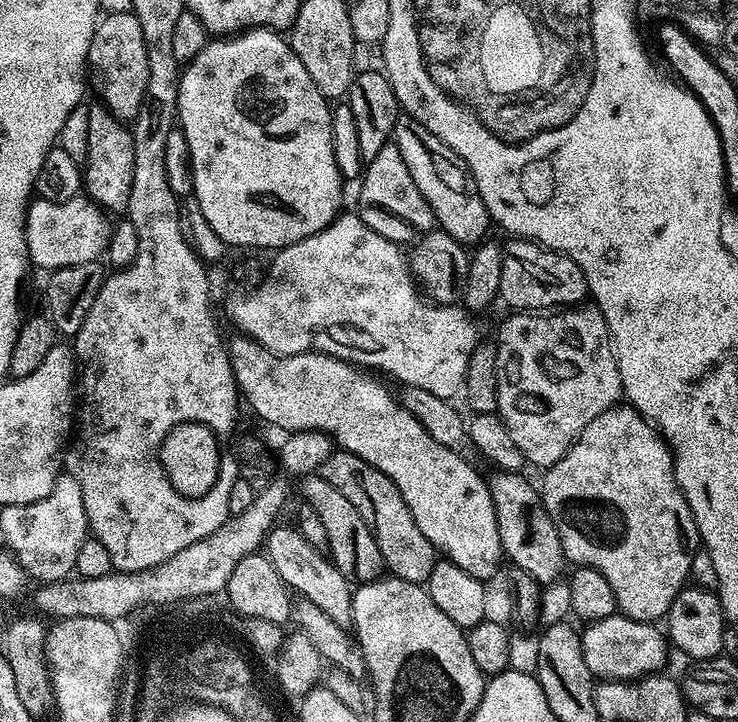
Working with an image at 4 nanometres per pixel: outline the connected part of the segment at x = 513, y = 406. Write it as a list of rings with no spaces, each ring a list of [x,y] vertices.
[[[576,306],[571,310],[556,310],[551,314],[533,314],[520,310],[500,328],[496,344],[498,358],[498,415],[508,427],[508,436],[529,465],[547,470],[565,456],[582,430],[608,408],[619,405],[624,387],[618,374],[612,335],[600,309]]]

